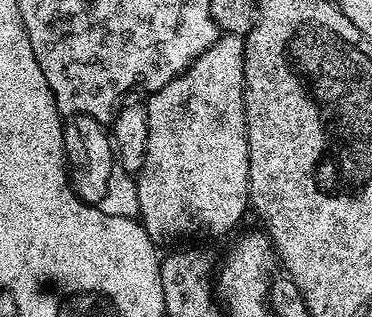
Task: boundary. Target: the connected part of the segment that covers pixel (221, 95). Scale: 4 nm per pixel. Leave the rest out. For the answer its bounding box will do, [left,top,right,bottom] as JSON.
[136,34,249,239]

